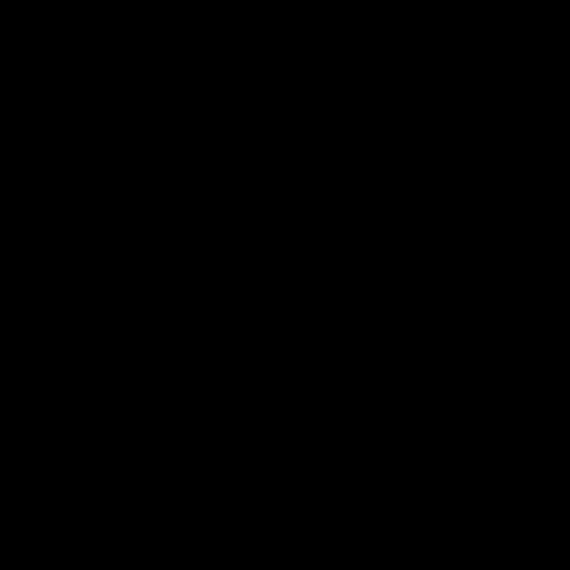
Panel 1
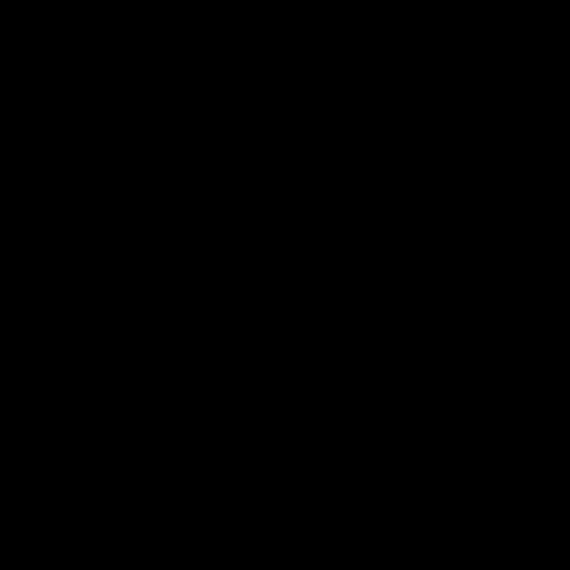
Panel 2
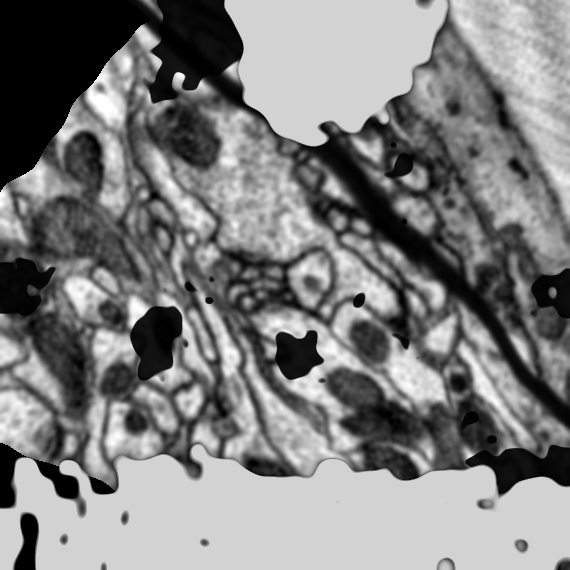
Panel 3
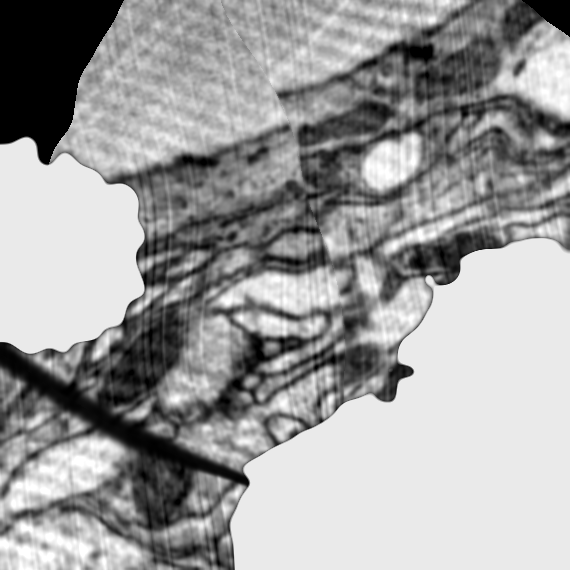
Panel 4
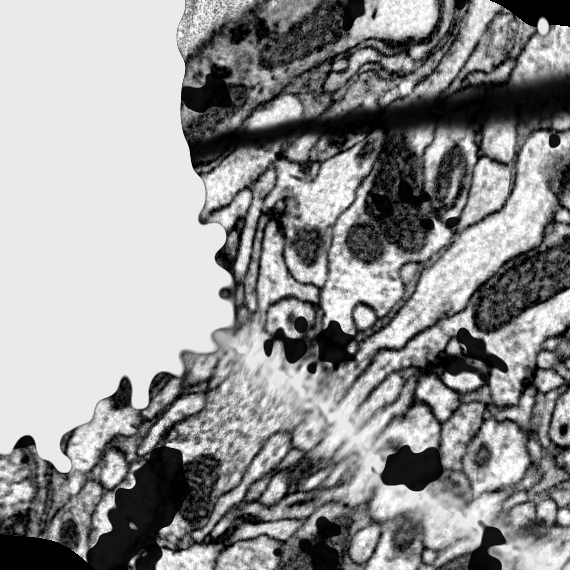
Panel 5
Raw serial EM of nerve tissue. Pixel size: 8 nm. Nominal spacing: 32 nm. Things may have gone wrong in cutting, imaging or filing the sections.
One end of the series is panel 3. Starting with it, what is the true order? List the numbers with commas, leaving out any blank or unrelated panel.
3, 4, 5

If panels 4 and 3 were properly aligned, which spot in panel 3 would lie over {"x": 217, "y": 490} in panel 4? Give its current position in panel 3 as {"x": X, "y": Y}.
{"x": 199, "y": 191}

